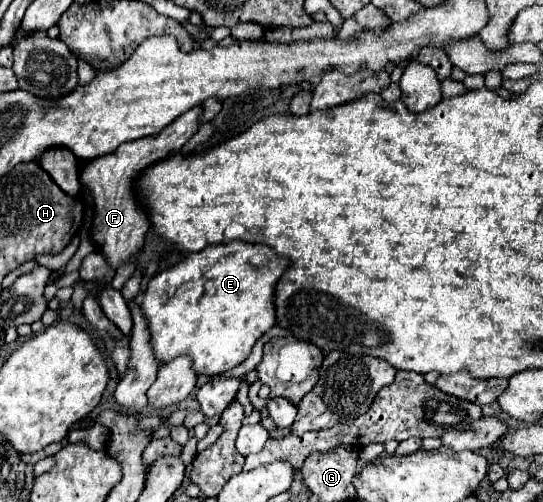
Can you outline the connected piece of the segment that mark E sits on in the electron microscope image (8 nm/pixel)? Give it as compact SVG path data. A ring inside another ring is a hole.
M234 240L230 244L206 246L202 252L188 254L182 262L156 274L148 282L148 288L140 300L140 308L146 316L148 332L150 332L150 346L158 362L164 364L176 356L190 356L192 370L198 376L218 376L242 364L250 356L260 336L276 324L274 302L272 302L274 286L278 278L282 276L282 272L286 270L286 266L288 266L286 258L280 258L268 246L246 244L242 240ZM254 254L266 254L268 262L262 268L252 266L250 258Z

